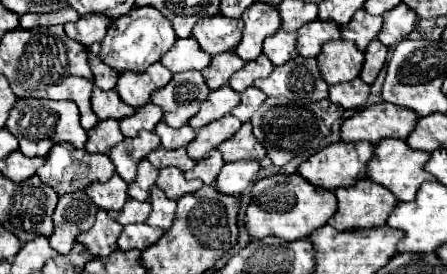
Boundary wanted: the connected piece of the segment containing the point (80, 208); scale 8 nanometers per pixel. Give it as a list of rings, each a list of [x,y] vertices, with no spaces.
[[[85,191],[61,195],[53,213],[55,231],[49,237],[51,247],[57,253],[69,253],[75,243],[75,237],[95,223],[97,211],[99,207],[87,197]]]

